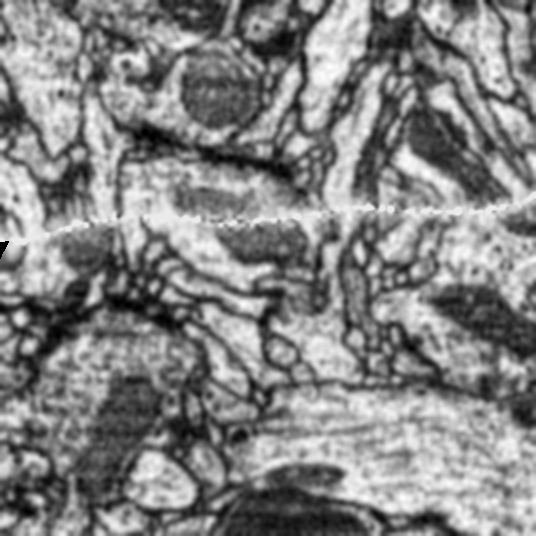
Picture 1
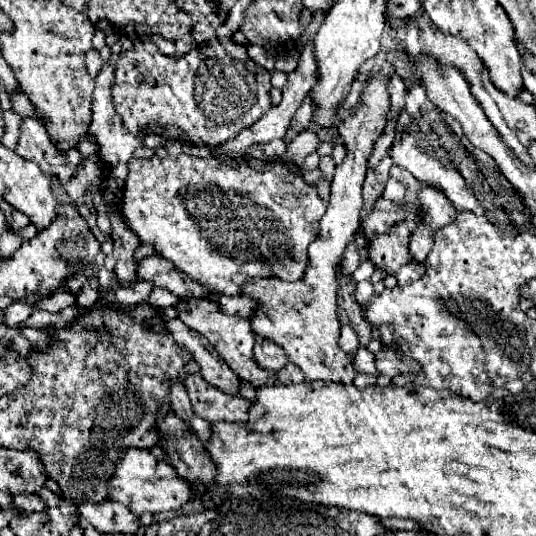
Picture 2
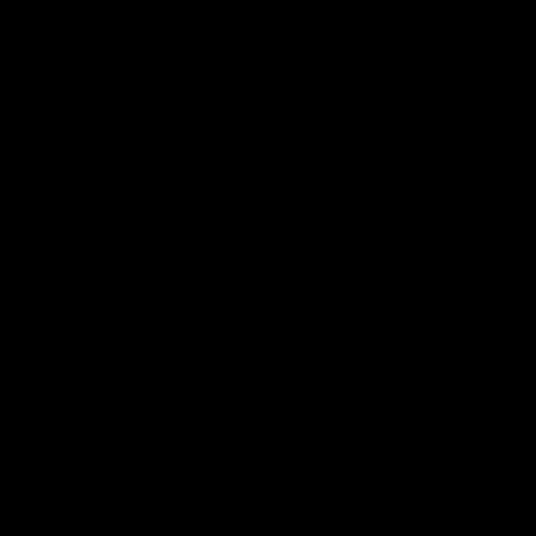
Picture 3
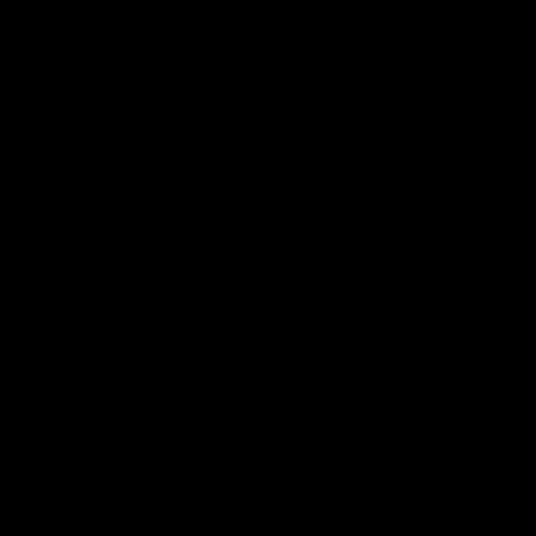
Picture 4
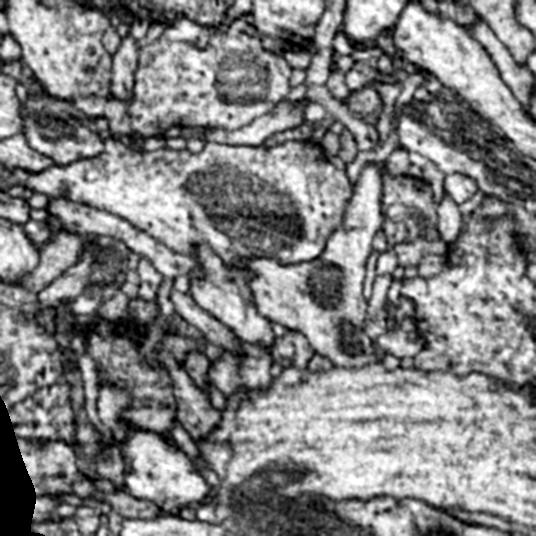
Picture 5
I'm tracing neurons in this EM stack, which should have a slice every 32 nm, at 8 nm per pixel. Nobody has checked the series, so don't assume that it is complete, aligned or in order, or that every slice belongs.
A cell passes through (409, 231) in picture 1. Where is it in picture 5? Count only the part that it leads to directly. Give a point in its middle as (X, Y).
(410, 255)

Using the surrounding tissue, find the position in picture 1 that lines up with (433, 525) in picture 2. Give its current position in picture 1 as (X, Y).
(443, 524)

